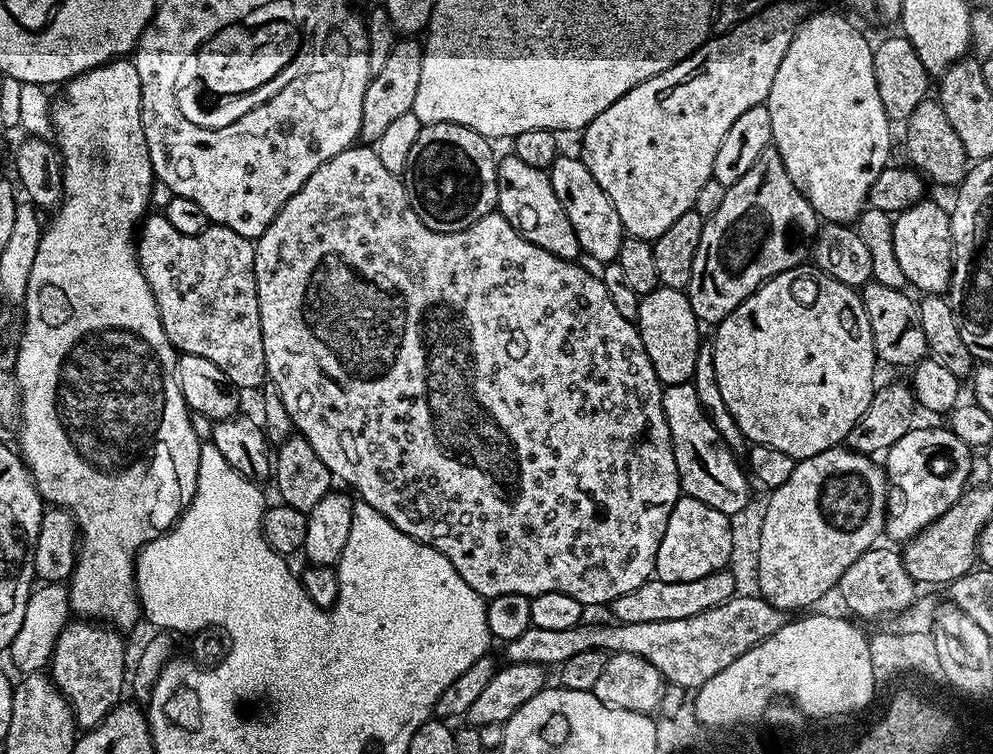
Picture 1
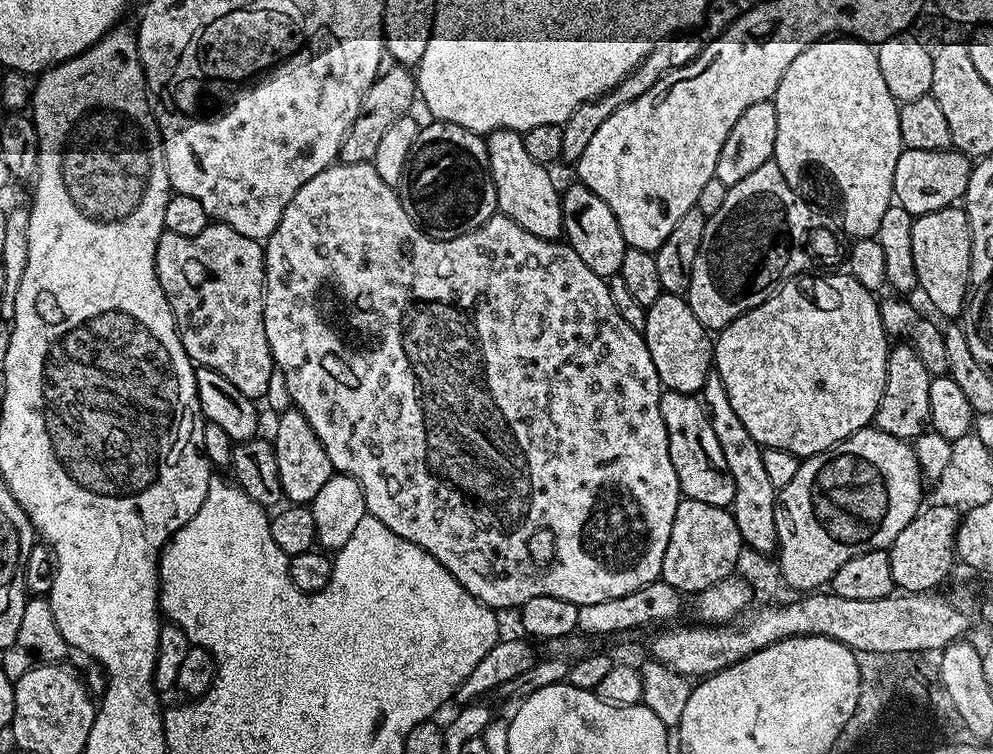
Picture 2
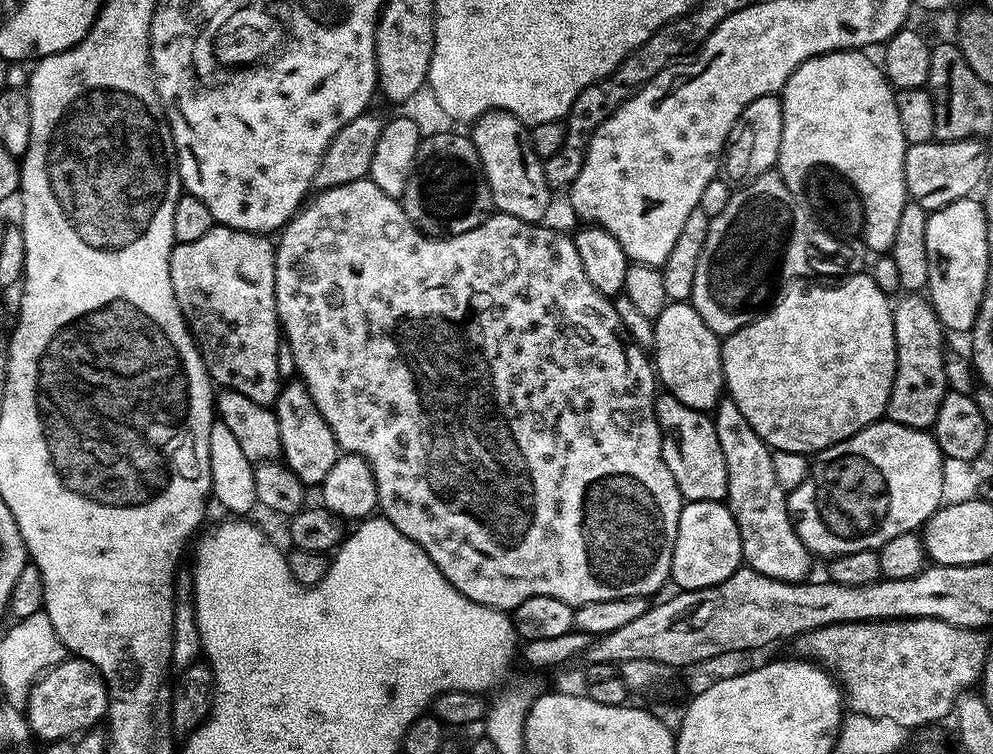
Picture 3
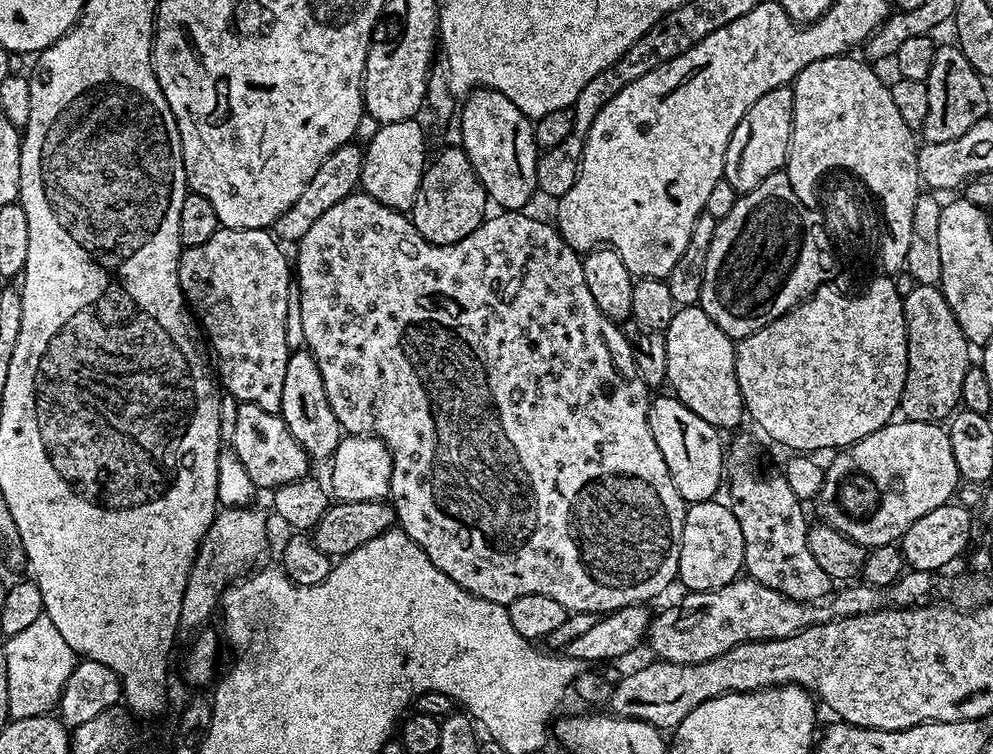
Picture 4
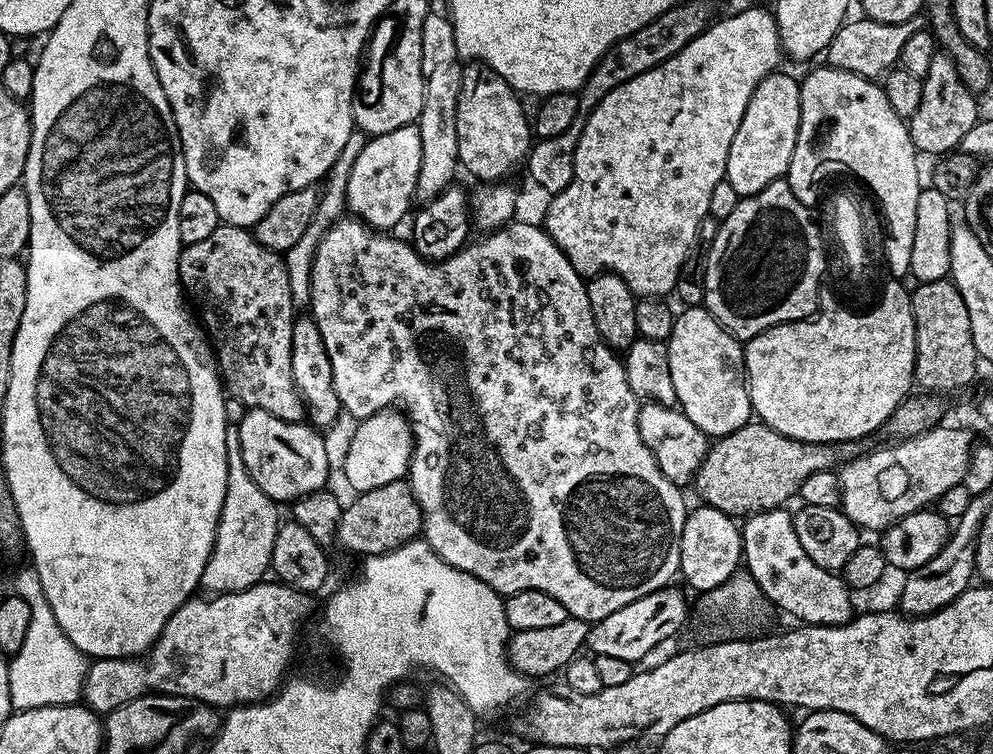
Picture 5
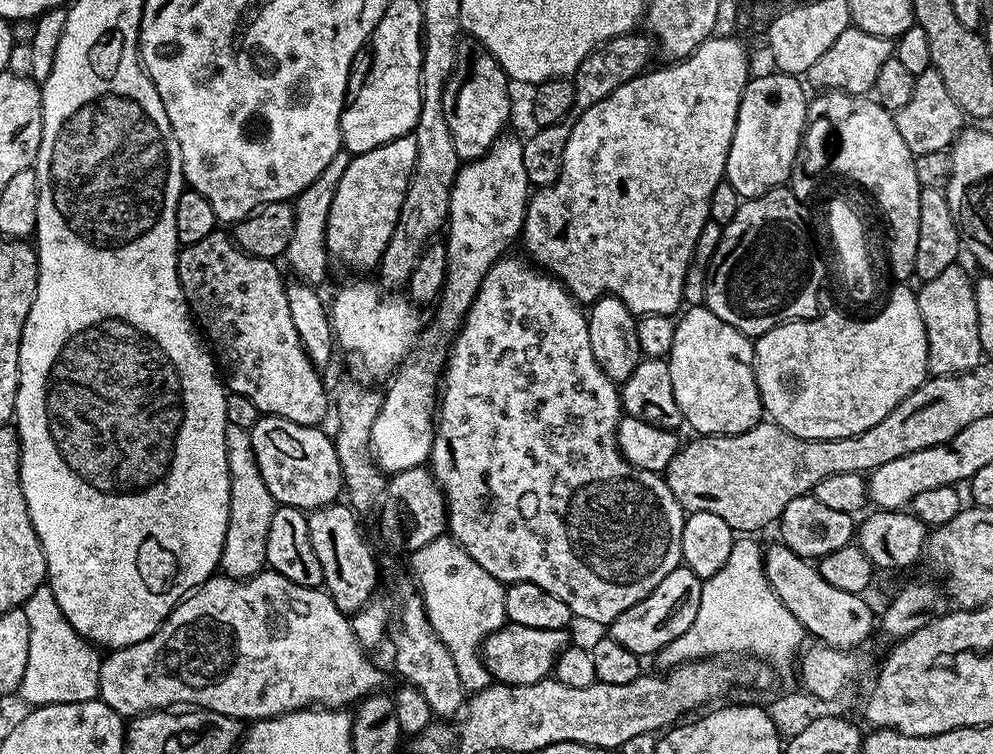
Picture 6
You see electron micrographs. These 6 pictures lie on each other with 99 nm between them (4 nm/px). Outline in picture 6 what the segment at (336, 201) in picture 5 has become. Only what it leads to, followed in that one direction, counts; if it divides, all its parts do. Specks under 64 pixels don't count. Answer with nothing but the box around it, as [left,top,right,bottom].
[284,149,351,286]

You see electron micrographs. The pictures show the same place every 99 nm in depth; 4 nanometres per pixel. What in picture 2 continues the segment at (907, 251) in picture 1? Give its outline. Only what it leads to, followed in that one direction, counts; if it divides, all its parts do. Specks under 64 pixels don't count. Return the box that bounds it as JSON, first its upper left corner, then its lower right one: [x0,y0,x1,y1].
[912,206,972,318]

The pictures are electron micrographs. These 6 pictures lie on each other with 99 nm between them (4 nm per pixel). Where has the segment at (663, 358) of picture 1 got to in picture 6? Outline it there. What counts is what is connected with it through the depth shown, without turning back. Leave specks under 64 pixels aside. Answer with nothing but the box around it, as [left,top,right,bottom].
[666,306,765,436]

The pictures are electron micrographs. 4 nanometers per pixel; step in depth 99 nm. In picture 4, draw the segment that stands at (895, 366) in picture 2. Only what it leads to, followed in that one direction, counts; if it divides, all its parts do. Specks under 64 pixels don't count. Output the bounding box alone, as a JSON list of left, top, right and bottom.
[899,284,970,424]

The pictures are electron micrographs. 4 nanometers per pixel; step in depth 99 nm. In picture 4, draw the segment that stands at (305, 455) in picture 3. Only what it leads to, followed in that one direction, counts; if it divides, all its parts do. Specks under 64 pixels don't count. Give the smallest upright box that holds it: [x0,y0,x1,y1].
[278,350,342,461]

